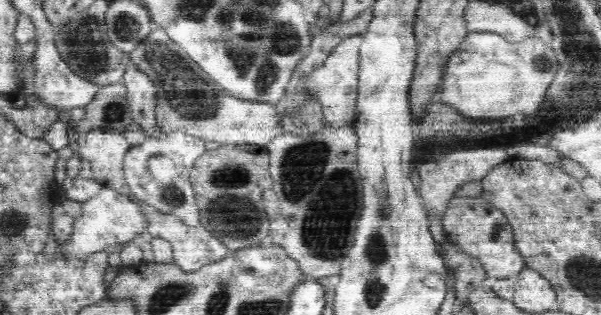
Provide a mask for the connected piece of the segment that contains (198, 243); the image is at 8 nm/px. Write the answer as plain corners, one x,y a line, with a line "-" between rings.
136,200
144,218
146,219
146,232
153,237
162,237
168,241
173,248
173,264
184,272
194,272
208,264
218,262
227,258
231,250
226,248
216,237
212,236
207,229
201,227
186,226
177,216
160,212
158,209
153,210
153,206

